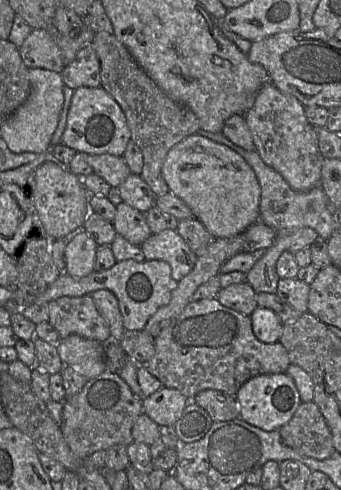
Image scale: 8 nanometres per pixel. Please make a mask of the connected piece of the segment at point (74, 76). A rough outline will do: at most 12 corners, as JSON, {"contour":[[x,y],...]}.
{"contour":[[91,46],[65,65],[61,77],[73,90],[99,88],[100,63]]}

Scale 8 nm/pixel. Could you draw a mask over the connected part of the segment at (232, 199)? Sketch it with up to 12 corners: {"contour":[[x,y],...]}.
{"contour":[[193,134],[162,167],[214,237],[260,221],[245,159]]}

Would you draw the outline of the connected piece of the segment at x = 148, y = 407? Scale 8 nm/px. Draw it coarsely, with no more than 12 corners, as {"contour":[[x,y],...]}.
{"contour":[[163,386],[142,399],[143,414],[172,427],[189,401]]}

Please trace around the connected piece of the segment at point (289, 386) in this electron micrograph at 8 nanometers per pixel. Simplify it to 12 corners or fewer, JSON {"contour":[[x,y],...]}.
{"contour":[[287,373],[261,374],[236,393],[239,418],[279,430],[302,403]]}

